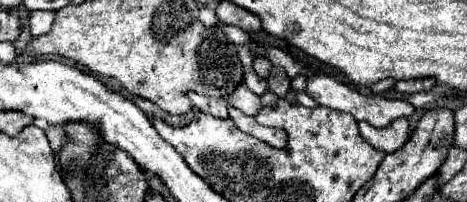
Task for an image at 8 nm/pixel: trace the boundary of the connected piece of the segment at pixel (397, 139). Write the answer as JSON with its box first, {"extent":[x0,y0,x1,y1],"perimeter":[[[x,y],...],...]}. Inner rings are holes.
{"extent":[359,118,409,152],"perimeter":[[[397,118],[385,128],[375,128],[367,122],[359,122],[359,132],[363,134],[363,140],[369,142],[371,146],[385,152],[395,152],[409,138],[409,122],[407,118]]]}

